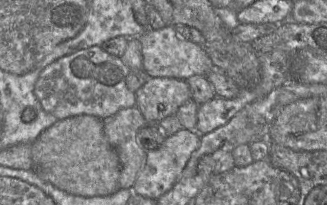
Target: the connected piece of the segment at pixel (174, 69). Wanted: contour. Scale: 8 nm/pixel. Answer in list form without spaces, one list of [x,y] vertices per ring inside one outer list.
[[[167,24],[161,29],[148,29],[139,37],[143,57],[143,69],[150,77],[171,77],[187,80],[194,75],[205,75],[214,69],[213,62],[203,46],[191,39],[180,37],[174,26]]]

